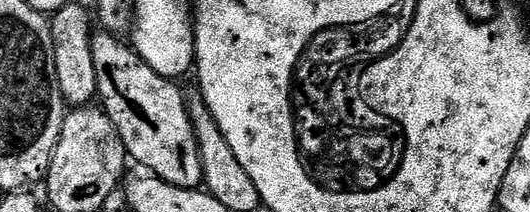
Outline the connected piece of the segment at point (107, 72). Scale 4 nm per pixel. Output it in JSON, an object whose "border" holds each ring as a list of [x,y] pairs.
{"border":[[[96,32],[92,35],[96,92],[99,101],[104,101],[102,103],[104,113],[110,116],[127,157],[131,161],[133,158],[138,165],[148,169],[145,171],[149,175],[174,184],[178,188],[197,189],[203,183],[204,169],[202,156],[198,152],[198,140],[194,136],[194,128],[190,124],[190,116],[184,103],[185,91],[179,90],[176,87],[179,85],[173,79],[158,76],[158,72],[154,72],[154,68],[147,66],[127,41],[124,41],[125,43],[120,41],[124,40],[107,32]]]}

